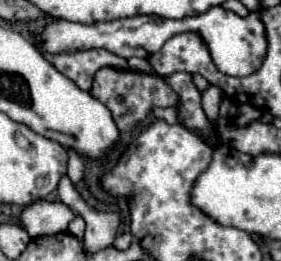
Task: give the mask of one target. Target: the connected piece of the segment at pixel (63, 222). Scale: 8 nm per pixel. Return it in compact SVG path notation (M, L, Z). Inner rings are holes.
M36 202L20 214L20 222L32 238L66 232L72 218L74 212L62 202Z

